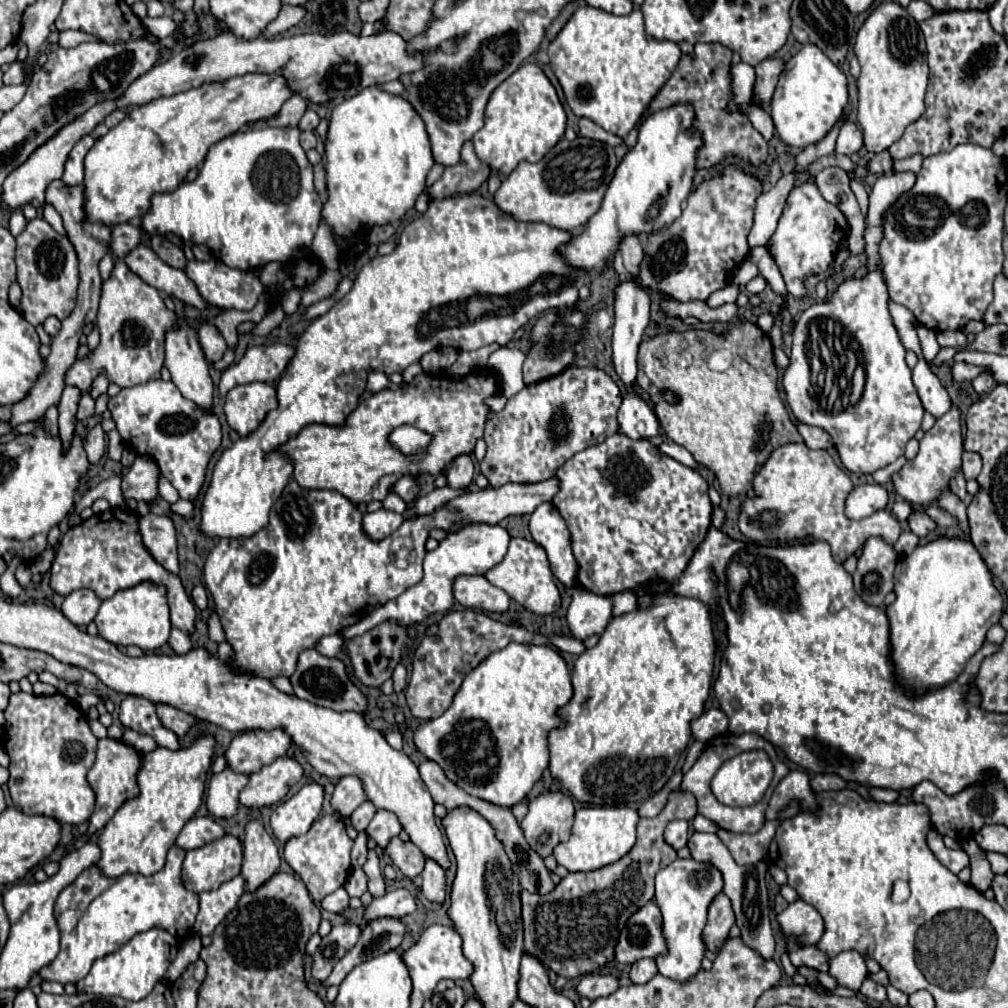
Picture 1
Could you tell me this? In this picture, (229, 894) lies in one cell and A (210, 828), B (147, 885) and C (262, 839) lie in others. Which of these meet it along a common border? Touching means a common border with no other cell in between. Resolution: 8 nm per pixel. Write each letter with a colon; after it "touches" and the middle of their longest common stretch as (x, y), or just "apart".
A: apart
B: touches (196, 913)
C: touches (244, 880)

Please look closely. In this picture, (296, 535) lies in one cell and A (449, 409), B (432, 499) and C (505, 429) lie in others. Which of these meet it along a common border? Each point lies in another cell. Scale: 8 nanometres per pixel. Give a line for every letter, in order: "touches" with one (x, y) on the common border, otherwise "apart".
A: touches (326, 489)
B: touches (436, 507)
C: touches (521, 483)

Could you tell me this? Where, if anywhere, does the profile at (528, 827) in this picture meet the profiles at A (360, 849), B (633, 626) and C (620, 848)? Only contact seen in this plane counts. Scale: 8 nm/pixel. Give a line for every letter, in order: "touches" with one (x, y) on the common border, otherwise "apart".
A: apart
B: touches (569, 794)
C: touches (569, 836)

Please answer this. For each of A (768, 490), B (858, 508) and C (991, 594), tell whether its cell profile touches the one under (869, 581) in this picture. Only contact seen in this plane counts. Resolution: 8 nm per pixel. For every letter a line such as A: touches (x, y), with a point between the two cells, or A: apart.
A: touches (876, 536)
B: apart
C: touches (893, 574)

